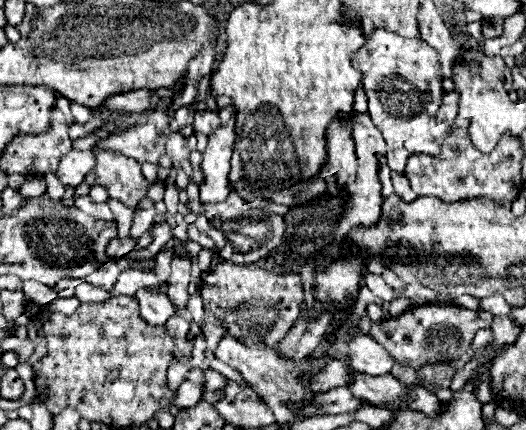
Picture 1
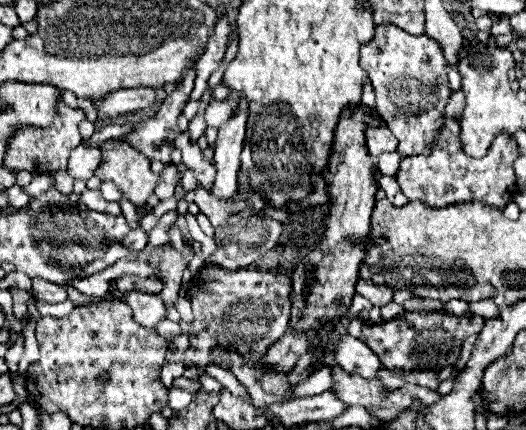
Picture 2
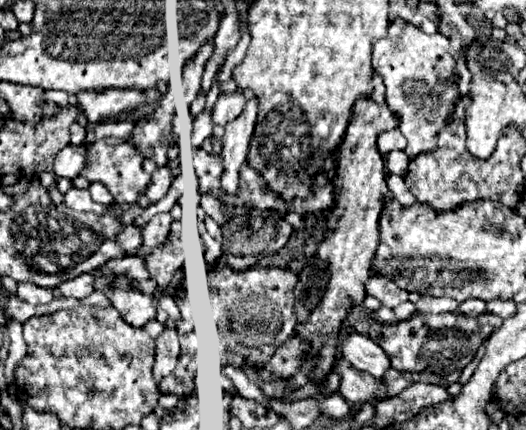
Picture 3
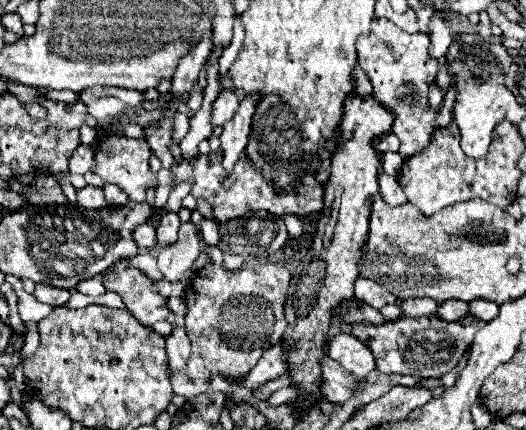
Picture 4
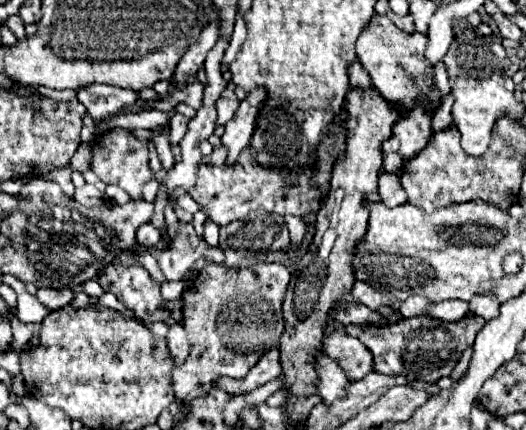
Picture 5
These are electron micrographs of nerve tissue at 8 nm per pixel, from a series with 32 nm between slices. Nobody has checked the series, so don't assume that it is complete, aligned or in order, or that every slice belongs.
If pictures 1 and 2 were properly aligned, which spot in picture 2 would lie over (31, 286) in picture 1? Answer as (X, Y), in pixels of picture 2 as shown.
(40, 282)

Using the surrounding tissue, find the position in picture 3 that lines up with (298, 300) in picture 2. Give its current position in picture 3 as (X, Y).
(305, 300)

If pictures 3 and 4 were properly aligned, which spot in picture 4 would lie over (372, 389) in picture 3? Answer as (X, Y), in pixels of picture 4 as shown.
(360, 390)

